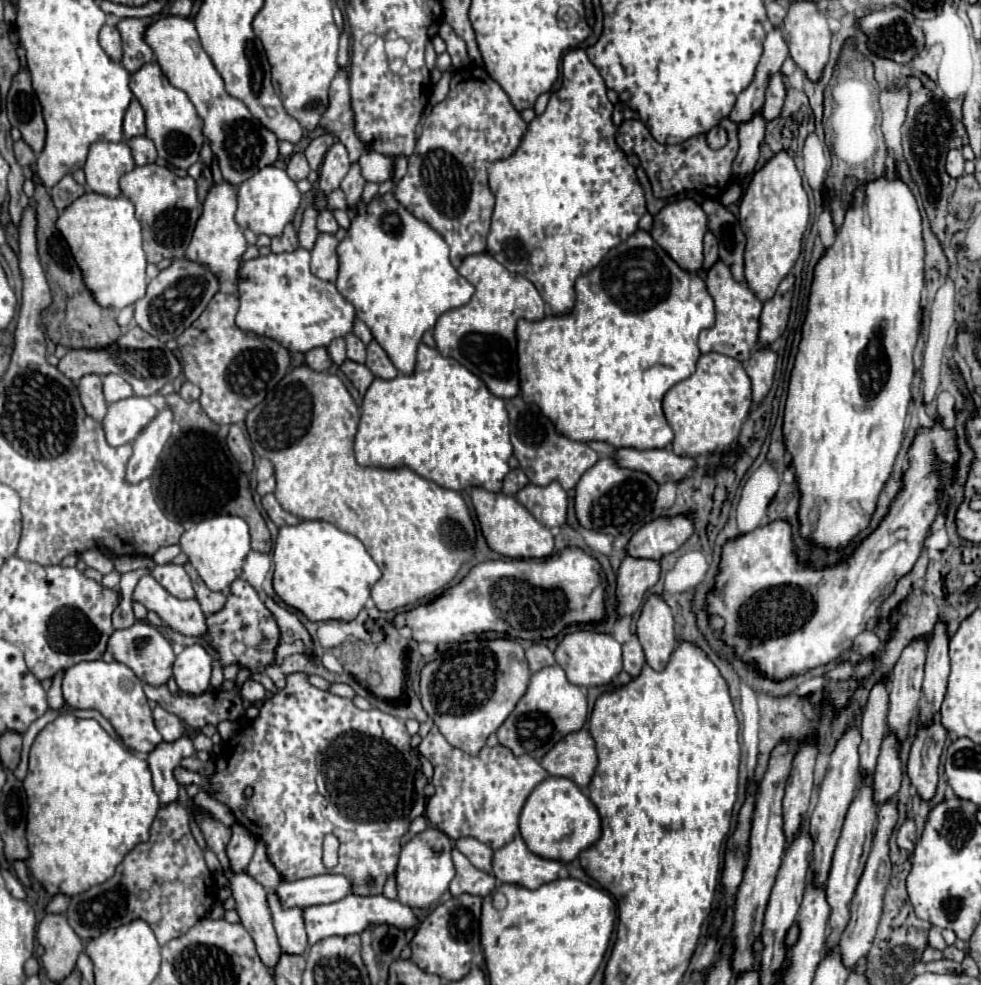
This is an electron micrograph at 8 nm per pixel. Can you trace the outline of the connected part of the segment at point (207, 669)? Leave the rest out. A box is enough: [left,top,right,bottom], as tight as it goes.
[174,646,212,694]

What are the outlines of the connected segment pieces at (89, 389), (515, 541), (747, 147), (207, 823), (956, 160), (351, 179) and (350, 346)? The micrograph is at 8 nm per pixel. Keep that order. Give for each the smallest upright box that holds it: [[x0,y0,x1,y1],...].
[[78,376,106,422],[472,488,554,558],[734,112,766,176],[194,810,232,872],[946,150,964,178],[340,164,366,208],[346,334,366,364]]

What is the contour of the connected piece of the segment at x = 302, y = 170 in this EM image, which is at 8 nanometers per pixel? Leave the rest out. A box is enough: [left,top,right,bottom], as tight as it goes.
[286,152,310,182]

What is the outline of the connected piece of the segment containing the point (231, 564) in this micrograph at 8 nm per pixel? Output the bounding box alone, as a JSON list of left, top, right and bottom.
[180,516,250,592]

